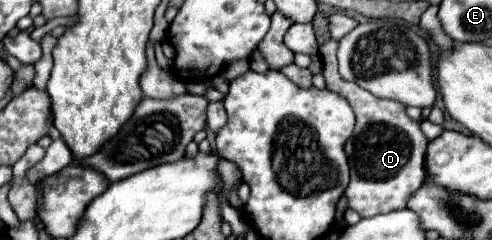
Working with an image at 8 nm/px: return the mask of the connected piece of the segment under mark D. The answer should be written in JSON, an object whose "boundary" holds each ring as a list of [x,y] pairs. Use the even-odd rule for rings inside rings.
{"boundary":[[[329,40],[319,48],[319,56],[323,60],[323,78],[325,86],[331,92],[341,94],[353,108],[357,116],[357,124],[353,136],[345,144],[345,152],[349,156],[351,166],[351,182],[347,188],[349,208],[357,210],[363,218],[371,218],[375,214],[391,212],[397,208],[405,208],[407,196],[419,188],[425,178],[425,150],[427,140],[419,128],[419,122],[413,122],[405,114],[405,106],[395,100],[381,100],[371,92],[359,88],[355,82],[347,82],[337,72],[335,60],[337,42]]]}

